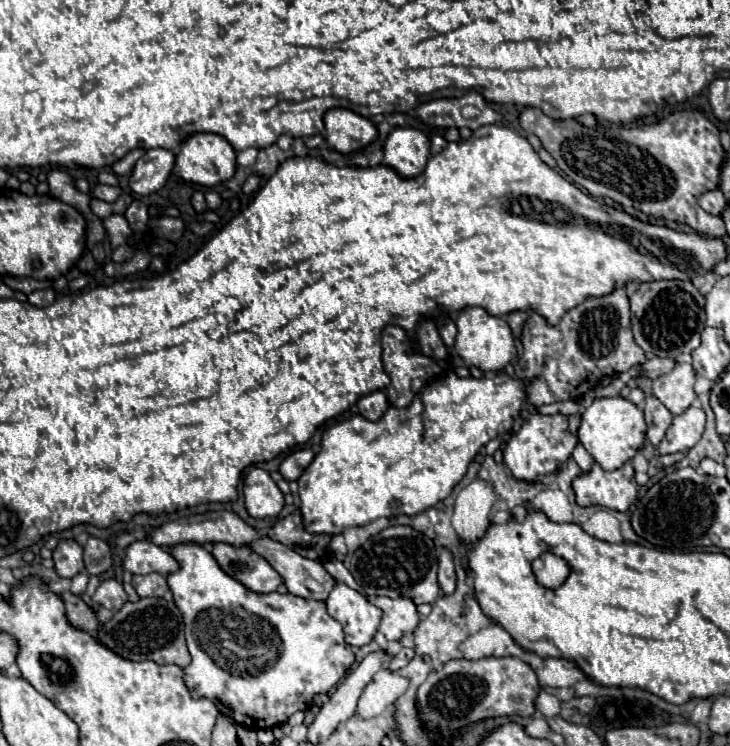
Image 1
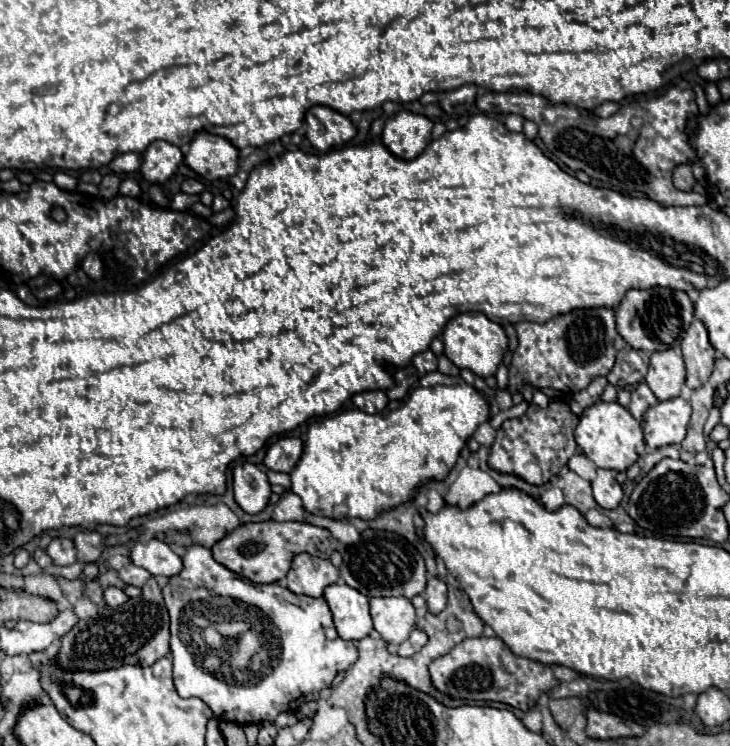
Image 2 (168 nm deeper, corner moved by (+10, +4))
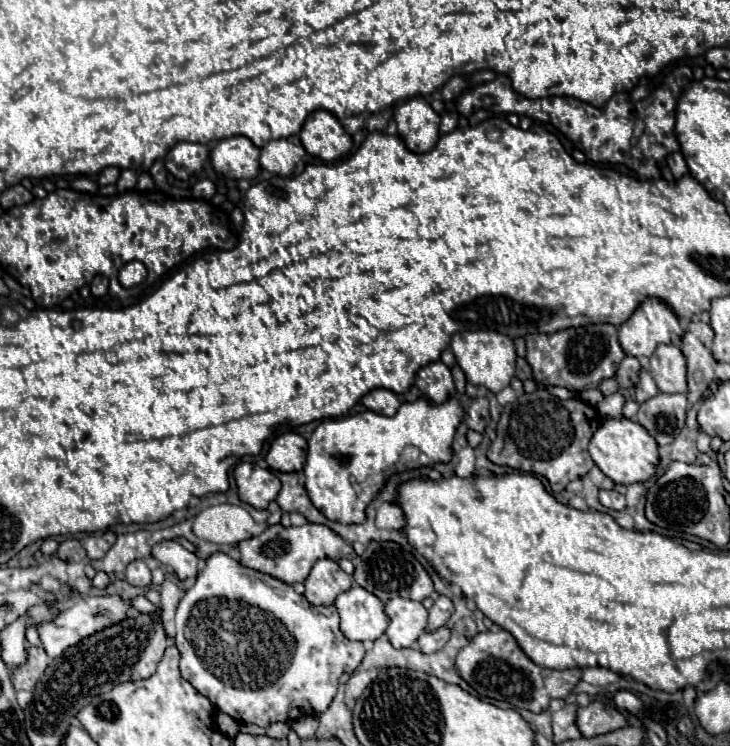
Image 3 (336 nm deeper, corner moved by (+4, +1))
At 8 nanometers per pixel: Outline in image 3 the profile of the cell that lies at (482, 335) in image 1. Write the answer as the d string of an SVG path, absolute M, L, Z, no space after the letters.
M462 331L452 335L450 347L454 351L456 363L462 367L466 379L472 385L484 385L494 393L510 385L516 367L516 353L514 353L514 343L508 335L498 331Z

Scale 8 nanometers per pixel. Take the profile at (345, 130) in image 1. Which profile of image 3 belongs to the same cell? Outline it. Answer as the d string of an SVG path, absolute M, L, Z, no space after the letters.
M314 111L308 115L300 141L308 153L320 157L325 162L336 161L352 149L352 137L340 125L340 121L330 111Z

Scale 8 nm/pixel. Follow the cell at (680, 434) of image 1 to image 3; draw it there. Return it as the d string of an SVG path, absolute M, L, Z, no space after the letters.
M660 393L656 399L640 405L636 421L648 429L648 433L658 441L658 445L672 443L686 423L688 401L686 395L666 395Z

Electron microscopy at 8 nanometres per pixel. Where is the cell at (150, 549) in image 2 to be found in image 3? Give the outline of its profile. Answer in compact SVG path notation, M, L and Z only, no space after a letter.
M160 541L152 547L152 557L170 567L172 573L178 579L188 579L188 577L196 577L198 573L198 557L190 551L186 551L178 541Z

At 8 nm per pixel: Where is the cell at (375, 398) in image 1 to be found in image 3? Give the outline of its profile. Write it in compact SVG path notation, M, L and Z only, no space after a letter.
M388 389L370 391L368 395L362 397L362 403L364 403L366 409L370 409L374 413L380 413L380 415L386 415L386 417L392 417L398 411L398 407L400 407L398 395L388 391Z

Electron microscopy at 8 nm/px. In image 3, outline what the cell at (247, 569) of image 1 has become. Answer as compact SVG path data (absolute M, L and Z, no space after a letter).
M316 523L302 525L302 527L270 525L258 537L252 537L240 543L238 551L240 551L240 565L272 575L274 579L286 581L288 585L298 583L298 581L302 583L308 577L310 567L316 559L326 557L326 559L338 561L342 557L350 557L350 559L356 557L354 549L340 535L330 531L326 525L316 525Z

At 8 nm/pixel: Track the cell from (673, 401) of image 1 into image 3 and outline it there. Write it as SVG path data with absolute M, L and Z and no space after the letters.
M674 345L656 347L650 357L650 373L662 393L686 393L686 359Z

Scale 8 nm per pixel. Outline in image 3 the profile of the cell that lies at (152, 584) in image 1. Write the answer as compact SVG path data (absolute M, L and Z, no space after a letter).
M132 561L126 567L126 581L136 587L148 587L152 583L152 573L144 561Z

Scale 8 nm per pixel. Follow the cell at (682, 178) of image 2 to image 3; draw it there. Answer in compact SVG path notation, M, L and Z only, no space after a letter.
M672 153L672 155L668 155L668 167L670 167L670 171L672 171L672 175L674 175L676 179L680 179L680 177L684 177L684 175L688 173L688 165L686 165L682 153Z

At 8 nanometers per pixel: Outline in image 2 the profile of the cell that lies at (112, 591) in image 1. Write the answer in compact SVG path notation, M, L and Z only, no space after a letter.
M106 588L106 592L104 592L104 600L106 600L106 604L108 606L120 606L120 604L124 604L126 600L128 600L128 596L122 592L122 590L118 590L118 588Z

